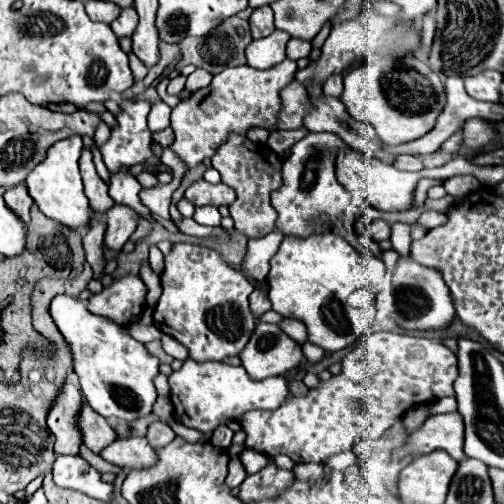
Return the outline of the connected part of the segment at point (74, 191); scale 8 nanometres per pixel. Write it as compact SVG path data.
M70 136L66 140L56 142L46 152L46 160L42 160L26 178L26 186L38 208L52 220L58 220L70 230L76 228L90 228L90 220L94 216L94 210L90 208L90 202L84 194L80 170L78 170L78 158L82 152L82 138Z

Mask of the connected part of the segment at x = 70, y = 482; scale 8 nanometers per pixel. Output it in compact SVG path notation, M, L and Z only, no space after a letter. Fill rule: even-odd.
M58 456L54 462L54 482L102 502L112 502L116 494L114 484L104 482L100 472L80 456Z

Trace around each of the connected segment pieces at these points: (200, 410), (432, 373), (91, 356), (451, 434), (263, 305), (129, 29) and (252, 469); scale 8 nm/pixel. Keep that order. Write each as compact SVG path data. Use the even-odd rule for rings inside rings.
M186 360L184 366L170 378L172 404L180 422L188 428L212 434L218 426L238 420L250 410L274 410L290 398L290 380L286 376L276 376L268 380L252 380L242 366L232 366L224 362L194 362Z
M378 332L364 340L364 348L366 362L374 372L368 406L372 412L372 424L378 434L388 430L394 420L400 418L414 404L428 404L444 396L454 396L452 384L458 378L458 358L442 342L408 334Z
M66 294L52 300L50 314L72 348L74 370L88 404L104 418L134 422L148 416L158 400L154 378L160 374L160 360L128 334L130 324L114 324L114 320L106 320L106 316L94 316L82 300Z
M458 412L434 414L430 416L422 428L410 434L406 446L394 452L394 458L402 458L406 454L428 454L432 450L446 450L454 460L464 460L462 456L464 444L464 420Z
M254 290L252 294L250 294L250 310L254 312L254 316L256 318L260 318L264 312L268 312L272 308L272 304L270 304L270 300L268 300L268 296L262 292L262 290Z
M126 8L122 10L122 14L114 20L114 24L110 24L112 32L118 38L132 38L134 28L138 28L138 14L134 8Z
M246 448L246 450L242 450L240 460L242 460L242 464L244 464L248 474L256 474L256 472L260 472L268 464L269 456Z

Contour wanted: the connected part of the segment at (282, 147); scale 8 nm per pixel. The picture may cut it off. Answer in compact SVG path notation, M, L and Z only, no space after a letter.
M300 128L300 130L274 130L270 132L270 138L268 138L268 146L278 152L278 154L284 154L286 150L290 150L292 144L296 144L302 136L306 136L308 130L306 128Z

